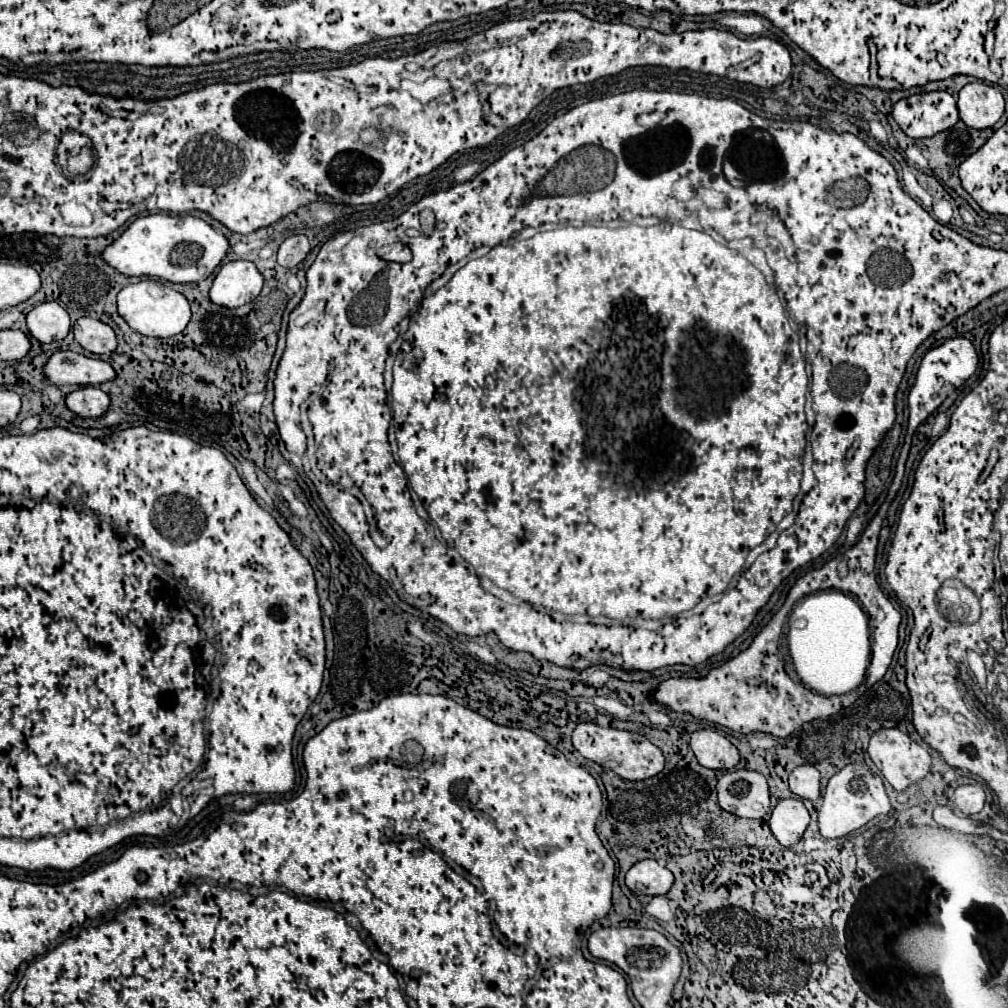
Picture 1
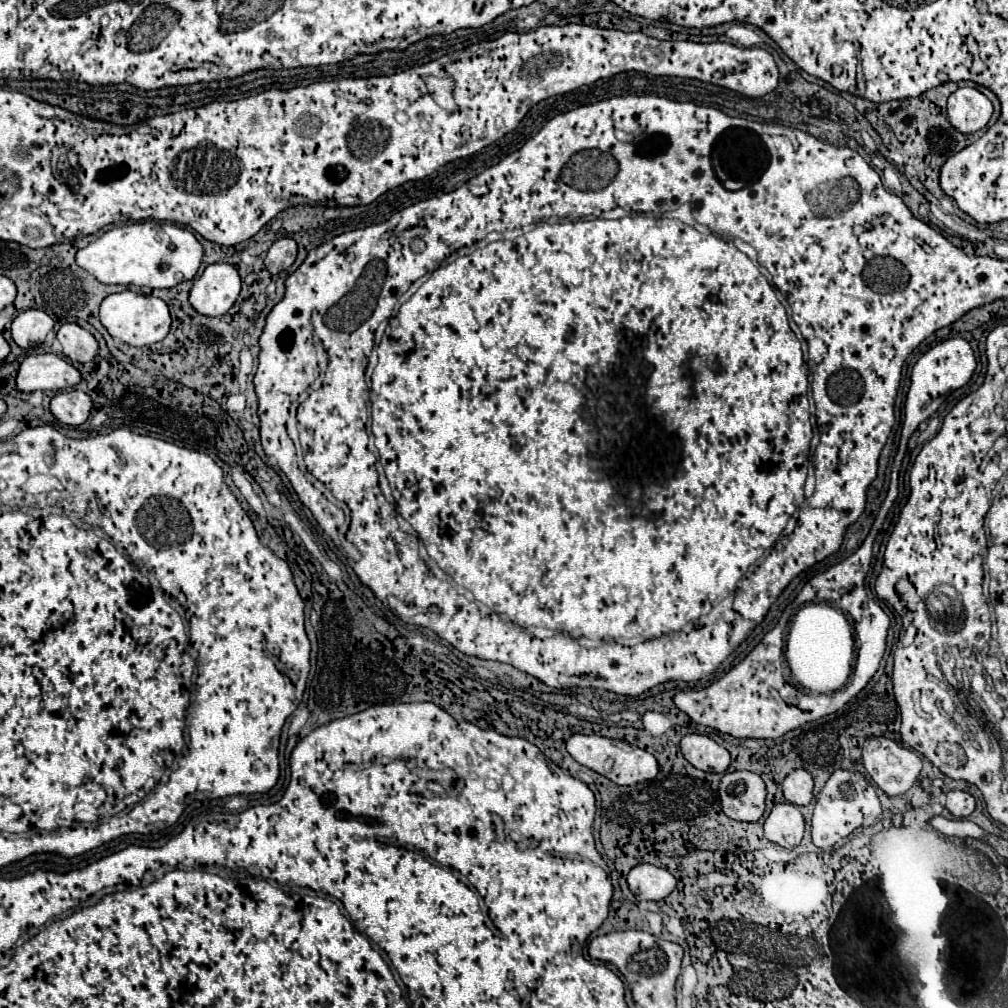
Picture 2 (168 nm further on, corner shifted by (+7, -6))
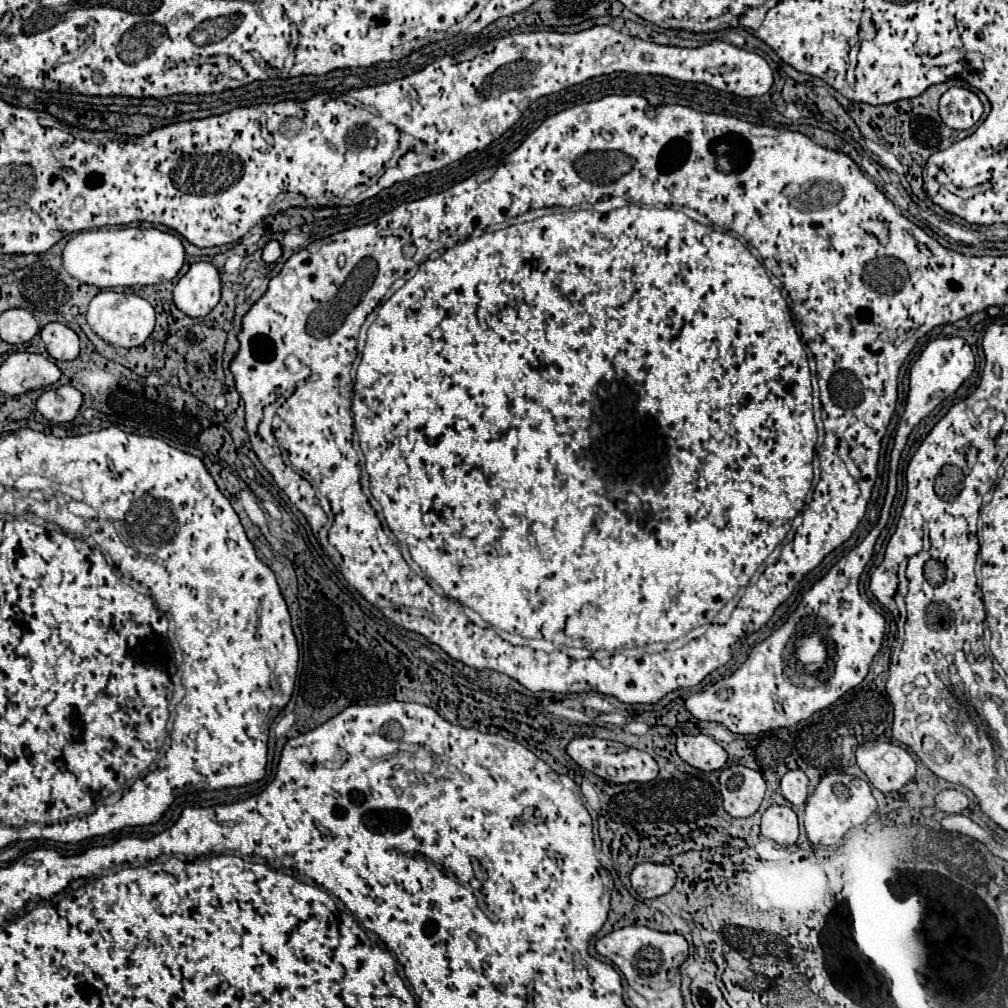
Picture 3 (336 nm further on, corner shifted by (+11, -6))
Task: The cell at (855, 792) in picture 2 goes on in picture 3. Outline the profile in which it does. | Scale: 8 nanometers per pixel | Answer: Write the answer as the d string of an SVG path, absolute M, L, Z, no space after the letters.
M845 773L825 775L817 785L815 793L807 799L805 817L803 817L807 837L813 845L835 845L843 839L843 835L851 827L865 823L869 815L875 811L875 807L877 807L877 801L871 795L871 787L867 781Z

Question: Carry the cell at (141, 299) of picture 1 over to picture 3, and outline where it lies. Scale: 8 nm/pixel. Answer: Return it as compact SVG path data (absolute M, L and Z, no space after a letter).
M101 291L97 293L87 307L87 323L105 343L117 347L137 347L143 345L155 327L155 309L149 301L141 299L133 293L117 293L117 291Z

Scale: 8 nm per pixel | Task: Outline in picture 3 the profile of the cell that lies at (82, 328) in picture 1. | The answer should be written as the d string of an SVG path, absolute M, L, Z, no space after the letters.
M47 323L41 331L47 353L57 361L71 361L79 355L79 337L63 323Z

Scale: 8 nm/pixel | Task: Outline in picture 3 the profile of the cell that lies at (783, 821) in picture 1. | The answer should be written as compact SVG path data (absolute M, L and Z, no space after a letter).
M771 805L763 813L761 833L783 847L793 845L799 837L799 825L797 825L795 811L785 805Z

